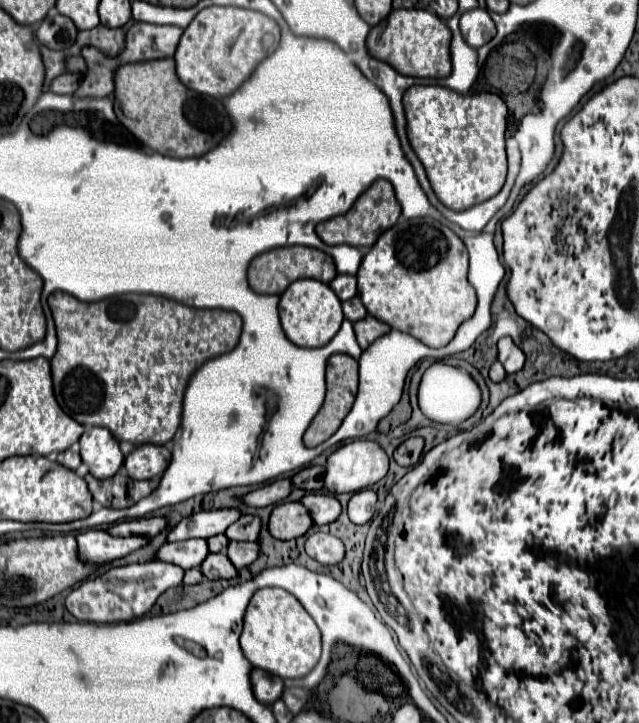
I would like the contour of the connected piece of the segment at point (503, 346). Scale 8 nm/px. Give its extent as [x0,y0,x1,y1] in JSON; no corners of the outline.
[498,337,524,373]

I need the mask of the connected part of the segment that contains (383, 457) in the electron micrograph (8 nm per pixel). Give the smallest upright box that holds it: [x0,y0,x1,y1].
[326,439,388,495]

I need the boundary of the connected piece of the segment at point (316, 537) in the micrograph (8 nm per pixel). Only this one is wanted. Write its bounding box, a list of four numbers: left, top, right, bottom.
[306,533,344,565]

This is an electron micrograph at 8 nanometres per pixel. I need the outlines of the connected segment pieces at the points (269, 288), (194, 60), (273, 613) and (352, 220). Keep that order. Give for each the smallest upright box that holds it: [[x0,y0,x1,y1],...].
[[248,245,336,293],[174,7,280,99],[240,587,322,679],[316,179,402,247]]

